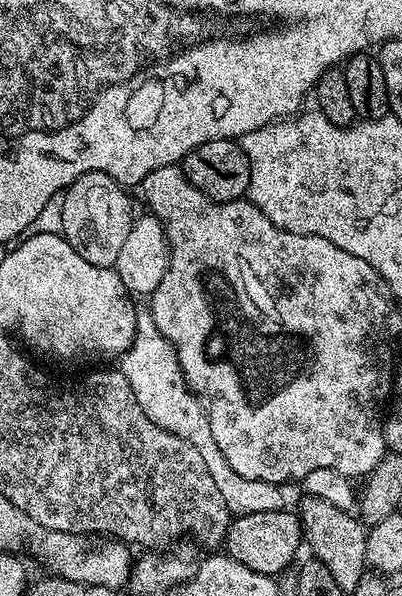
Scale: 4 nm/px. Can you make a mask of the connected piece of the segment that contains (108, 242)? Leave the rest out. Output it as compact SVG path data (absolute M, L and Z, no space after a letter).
M89 172L68 186L62 197L65 200L62 235L75 249L77 256L85 256L89 264L114 267L133 223L128 191L108 174Z

